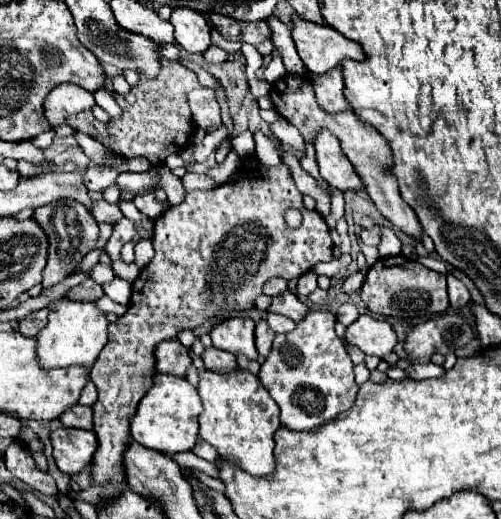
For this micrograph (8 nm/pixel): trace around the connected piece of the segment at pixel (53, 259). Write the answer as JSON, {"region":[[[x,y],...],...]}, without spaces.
{"region":[[[63,199],[45,207],[37,207],[31,219],[35,219],[37,225],[43,225],[43,231],[49,239],[49,255],[47,255],[47,265],[43,269],[43,289],[49,289],[55,283],[63,281],[65,277],[73,275],[83,255],[89,253],[91,247],[95,245],[99,227],[93,215],[87,211],[87,207],[73,199]]]}

